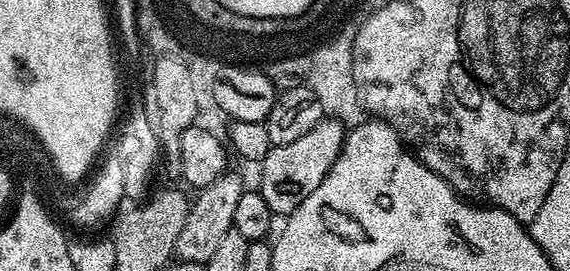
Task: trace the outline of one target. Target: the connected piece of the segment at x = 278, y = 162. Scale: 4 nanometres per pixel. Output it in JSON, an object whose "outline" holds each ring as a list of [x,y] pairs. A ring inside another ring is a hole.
{"outline":[[[327,116],[320,123],[316,123],[316,127],[308,131],[308,135],[300,135],[300,139],[292,143],[270,146],[266,157],[260,162],[262,168],[260,192],[264,195],[271,214],[294,213],[296,207],[300,207],[300,203],[304,203],[304,199],[308,199],[308,195],[312,195],[312,191],[316,191],[316,187],[324,183],[324,175],[328,175],[332,163],[336,163],[342,144],[346,141],[347,132],[345,124],[335,117]]]}

